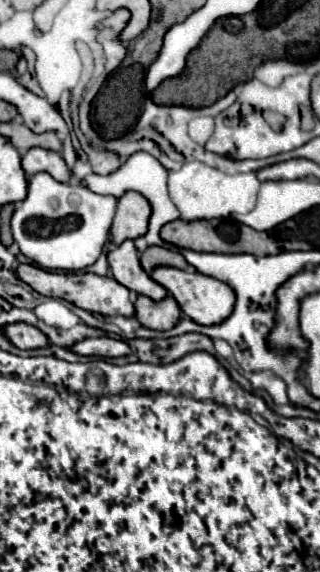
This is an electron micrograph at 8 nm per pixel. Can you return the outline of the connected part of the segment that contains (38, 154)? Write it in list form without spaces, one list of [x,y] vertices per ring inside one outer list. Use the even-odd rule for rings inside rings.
[[[45,148],[29,150],[23,156],[21,166],[27,176],[33,176],[37,172],[49,172],[59,182],[69,182],[69,178],[71,178],[71,170],[67,168],[63,156],[53,150],[45,150]]]

